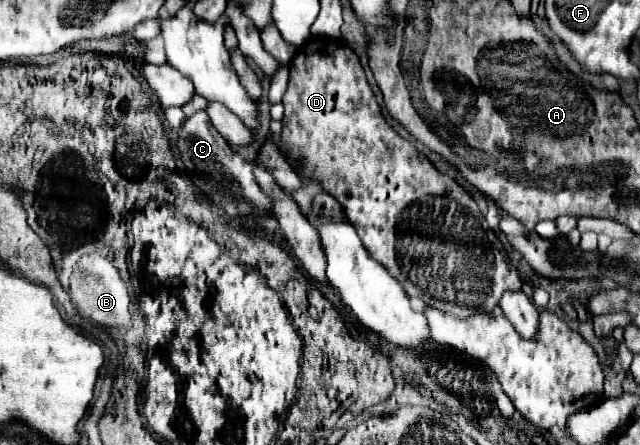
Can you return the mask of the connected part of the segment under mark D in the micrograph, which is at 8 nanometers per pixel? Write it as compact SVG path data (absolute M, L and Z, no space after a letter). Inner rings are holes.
M320 40L304 44L292 60L290 84L282 104L284 118L280 138L284 138L284 146L289 151L288 164L299 175L318 182L344 206L348 220L356 226L360 238L364 238L364 246L368 246L372 258L388 268L410 298L446 314L466 318L472 314L492 312L500 304L500 294L508 290L522 290L518 268L510 264L508 254L498 252L492 244L488 244L486 230L490 228L486 226L480 210L476 210L468 200L466 190L458 184L448 186L446 182L454 182L454 178L448 174L436 174L438 170L428 162L428 158L410 158L412 146L382 116L382 110L366 82L360 60L348 46ZM300 158L301 164L295 166L295 161ZM440 204L448 214L436 214ZM412 230L480 230L480 238L474 240L474 236L468 236L468 240L456 240L446 236L440 240Z

